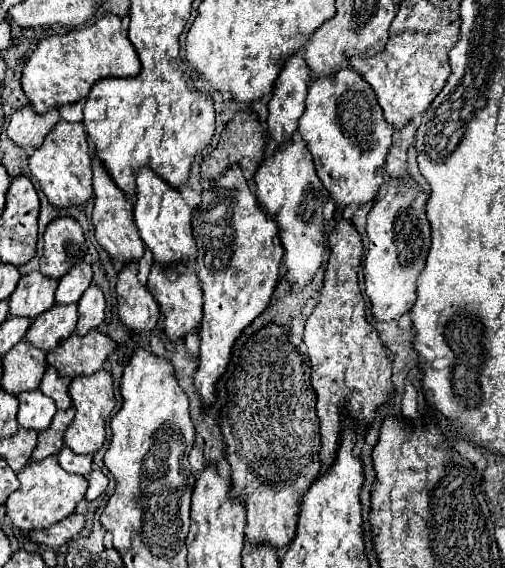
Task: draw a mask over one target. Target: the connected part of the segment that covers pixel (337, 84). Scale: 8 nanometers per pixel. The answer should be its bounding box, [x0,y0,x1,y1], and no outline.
[298,65,396,207]

